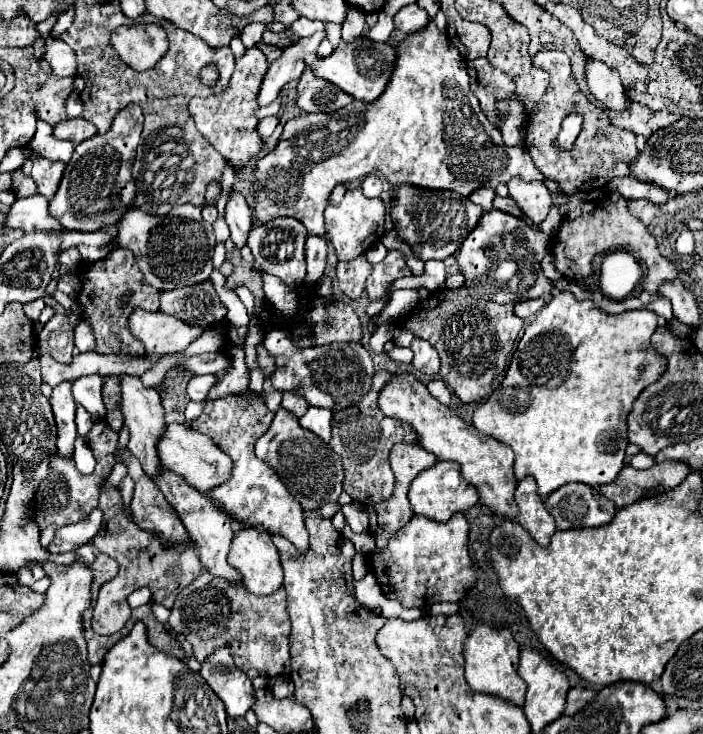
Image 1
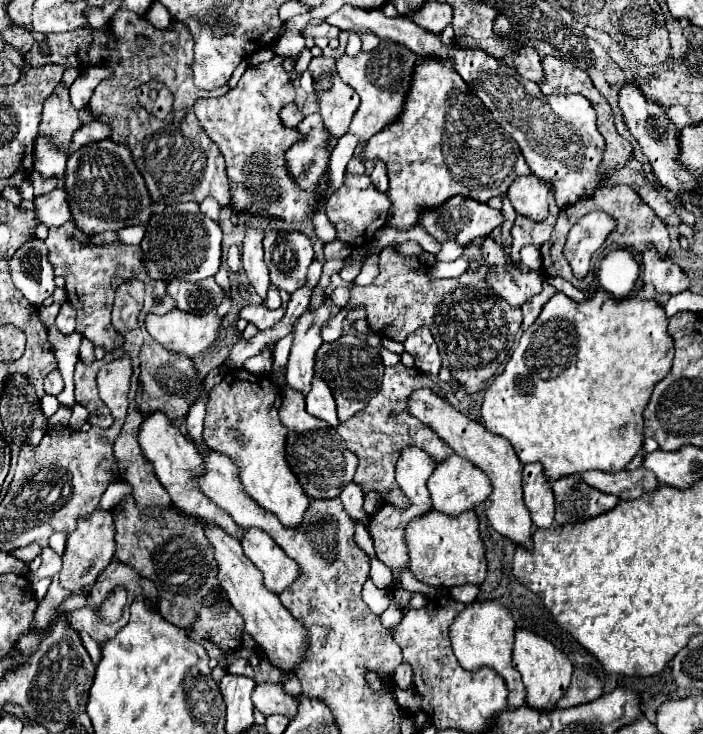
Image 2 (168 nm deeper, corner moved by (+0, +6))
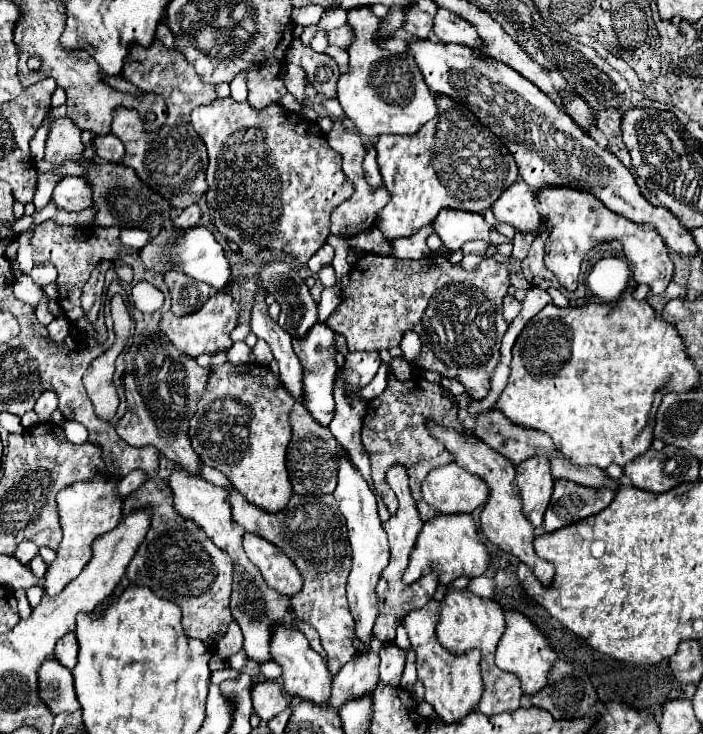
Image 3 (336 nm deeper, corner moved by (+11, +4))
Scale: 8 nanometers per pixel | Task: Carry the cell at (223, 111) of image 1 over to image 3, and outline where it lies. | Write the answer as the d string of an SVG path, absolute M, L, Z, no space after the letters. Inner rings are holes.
M217 98L213 104L197 106L191 112L191 124L201 140L207 144L207 204L213 226L225 240L239 244L245 260L253 260L261 250L279 250L299 266L307 266L307 260L325 244L329 236L329 216L337 204L353 194L353 184L341 170L341 156L327 146L325 134L319 124L307 122L301 116L285 110L283 106L269 106L255 110L249 102L235 102L231 98Z

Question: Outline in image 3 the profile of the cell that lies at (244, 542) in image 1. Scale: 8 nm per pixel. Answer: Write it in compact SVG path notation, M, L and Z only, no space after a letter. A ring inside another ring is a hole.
M245 534L243 548L271 588L285 596L295 596L303 588L303 578L297 566L277 546L265 542L265 538L257 538L255 534Z

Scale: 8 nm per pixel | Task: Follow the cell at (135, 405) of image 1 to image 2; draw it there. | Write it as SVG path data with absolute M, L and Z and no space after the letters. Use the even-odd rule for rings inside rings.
M152 412L146 418L142 418L140 434L138 434L138 444L140 444L142 454L154 466L158 482L166 488L166 492L172 498L172 504L180 512L184 512L188 516L194 516L194 518L212 520L212 524L220 524L226 532L234 532L234 536L238 536L238 538L244 534L244 530L238 528L232 522L232 518L228 518L228 514L224 510L216 508L216 504L212 504L212 500L208 500L200 492L198 484L194 482L194 476L200 474L200 454L196 450L194 442L188 440L186 436L182 436L182 432L178 430L178 426L168 416L164 416L164 412Z

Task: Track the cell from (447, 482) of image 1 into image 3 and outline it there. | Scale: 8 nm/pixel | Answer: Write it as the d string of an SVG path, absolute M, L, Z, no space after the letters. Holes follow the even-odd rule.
M453 462L429 472L421 494L439 514L459 514L481 508L489 498L489 488L479 476Z

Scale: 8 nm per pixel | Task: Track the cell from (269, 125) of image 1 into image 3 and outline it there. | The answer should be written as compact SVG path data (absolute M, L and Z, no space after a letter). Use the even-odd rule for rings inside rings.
M289 64L287 70L285 70L283 80L285 80L287 90L289 90L293 96L297 96L299 102L303 102L305 86L307 86L307 74L305 74L305 70L303 70L301 66L293 66L293 64Z

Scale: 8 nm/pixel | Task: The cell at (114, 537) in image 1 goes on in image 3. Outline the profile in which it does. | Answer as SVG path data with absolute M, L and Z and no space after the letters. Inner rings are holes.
M161 478L149 480L145 486L141 486L141 490L137 490L137 494L129 494L125 498L122 518L131 510L145 508L147 504L153 510L153 522L145 542L127 566L129 580L139 586L149 586L161 598L177 602L183 610L183 628L187 636L199 638L203 642L217 642L233 622L229 612L233 574L231 558L221 548L217 548L195 522L185 520L175 512L173 492Z

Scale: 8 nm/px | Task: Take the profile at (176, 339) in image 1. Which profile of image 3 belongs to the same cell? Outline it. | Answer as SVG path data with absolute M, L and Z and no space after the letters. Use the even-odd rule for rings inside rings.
M217 292L209 298L209 302L205 302L205 306L189 316L175 316L173 312L165 312L165 316L161 318L161 330L165 332L165 336L187 356L197 358L199 354L217 354L221 350L229 350L233 346L231 340L231 332L237 326L241 314L241 304L227 292Z

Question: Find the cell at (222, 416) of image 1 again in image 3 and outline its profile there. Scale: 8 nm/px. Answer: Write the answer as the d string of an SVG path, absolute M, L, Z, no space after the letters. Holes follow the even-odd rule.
M221 364L211 370L205 394L191 418L191 446L203 464L221 470L251 504L273 512L283 510L293 496L285 466L291 408L293 398L267 366Z

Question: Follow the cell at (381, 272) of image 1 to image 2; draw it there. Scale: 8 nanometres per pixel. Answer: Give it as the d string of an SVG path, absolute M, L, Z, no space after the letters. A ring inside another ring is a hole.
M392 246L384 248L380 252L380 274L370 286L352 286L350 290L350 302L352 304L362 304L368 314L370 326L396 340L404 342L404 332L414 332L416 328L428 328L438 344L440 356L442 356L442 366L452 372L452 378L468 392L474 394L490 384L490 380L498 374L498 370L508 362L514 346L514 336L522 326L522 312L516 306L510 306L506 300L496 296L492 288L484 282L486 276L486 266L480 266L478 270L468 270L458 278L450 280L436 280L430 282L426 276L428 268L416 260L416 256L402 256L396 252Z

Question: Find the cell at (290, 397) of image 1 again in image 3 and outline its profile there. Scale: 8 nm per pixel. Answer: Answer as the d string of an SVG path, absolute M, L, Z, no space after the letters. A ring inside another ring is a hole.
M265 264L261 268L261 284L267 292L273 292L275 300L281 304L281 316L277 322L283 330L305 334L305 330L317 322L317 304L291 264Z

